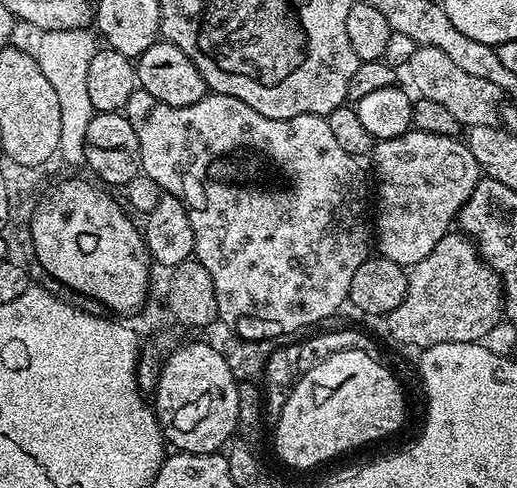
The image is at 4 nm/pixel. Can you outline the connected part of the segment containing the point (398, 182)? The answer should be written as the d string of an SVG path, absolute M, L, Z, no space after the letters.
M410 129L395 136L393 139L378 141L371 152L371 160L375 167L377 175L377 249L376 252L393 263L397 263L403 268L408 268L420 262L425 255L429 255L433 251L433 247L437 245L441 238L450 230L454 221L458 218L460 207L467 202L469 195L472 194L473 187L481 179L481 170L479 164L473 158L472 152L469 151L466 142L460 138L449 137L443 135L432 135L428 132L421 132L416 129Z

